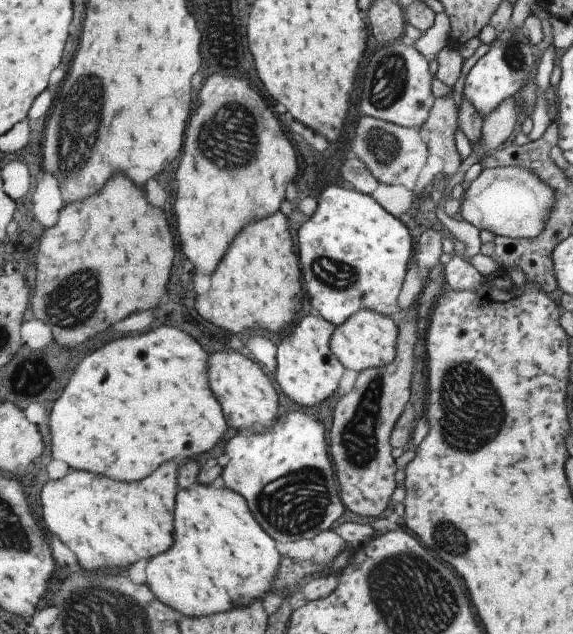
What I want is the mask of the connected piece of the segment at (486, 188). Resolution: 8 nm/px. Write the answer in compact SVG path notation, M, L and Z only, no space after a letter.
M486 167L470 181L459 213L462 220L479 231L489 230L495 236L511 239L532 238L542 230L553 202L551 187L531 171L518 167Z

